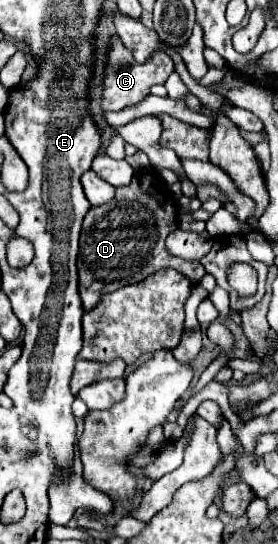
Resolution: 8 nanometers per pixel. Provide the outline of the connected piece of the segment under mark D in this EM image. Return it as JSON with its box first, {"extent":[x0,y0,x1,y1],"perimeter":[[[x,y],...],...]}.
{"extent":[77,171,205,311],"perimeter":[[[137,171],[133,181],[127,187],[117,187],[111,203],[91,207],[83,219],[81,229],[81,247],[77,257],[79,267],[79,293],[83,299],[83,309],[89,311],[95,303],[111,291],[117,291],[125,285],[139,283],[147,275],[159,269],[177,269],[189,281],[197,283],[205,275],[205,269],[199,261],[185,261],[173,257],[167,247],[167,235],[177,229],[179,207],[177,201],[167,195],[167,185],[159,179],[159,175],[151,175],[149,171]]]}

